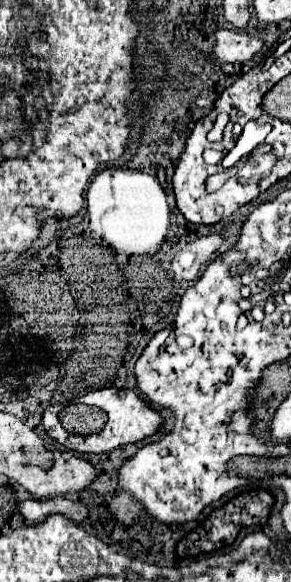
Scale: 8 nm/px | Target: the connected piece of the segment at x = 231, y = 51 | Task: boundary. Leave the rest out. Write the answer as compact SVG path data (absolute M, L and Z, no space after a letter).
M229 28L215 32L215 56L231 64L253 60L263 50L263 46L265 42L261 38L239 34Z

